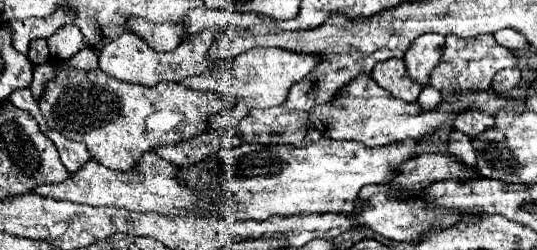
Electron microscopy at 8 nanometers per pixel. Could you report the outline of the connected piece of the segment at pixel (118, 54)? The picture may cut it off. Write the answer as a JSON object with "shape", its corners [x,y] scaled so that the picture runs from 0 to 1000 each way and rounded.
{"shape":[[[385,116],[371,140],[363,140],[359,156],[352,156],[345,180],[333,180],[326,204],[318,212],[292,212],[285,204],[277,180],[266,172],[266,156],[251,148],[248,132],[229,132],[225,148],[218,148],[214,164],[199,172],[188,196],[188,228],[184,228],[184,268],[214,316],[236,324],[236,332],[259,332],[270,348],[289,348],[300,324],[341,324],[345,308],[356,300],[374,300],[382,284],[389,284],[397,268],[397,244],[385,236],[385,204],[400,156],[400,116]]]}

